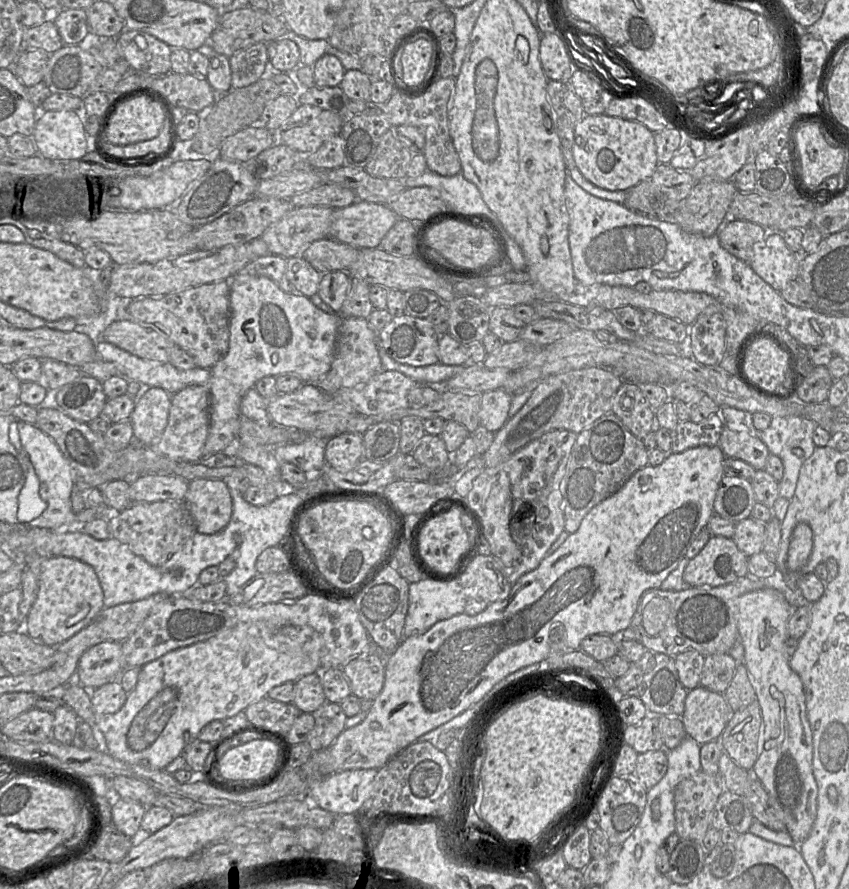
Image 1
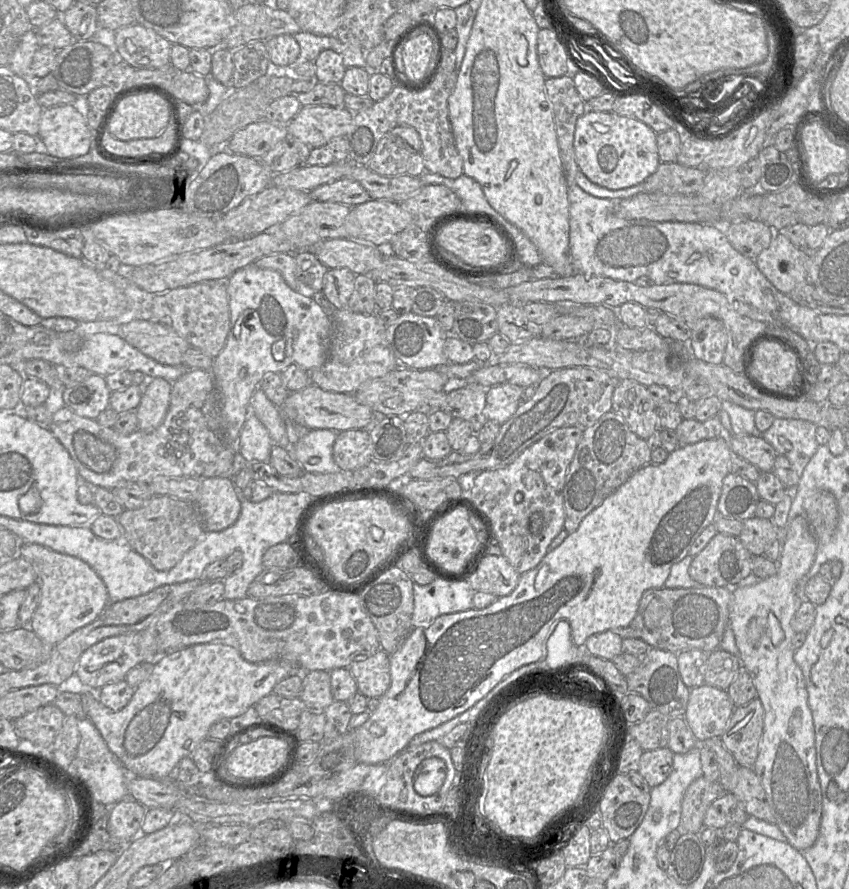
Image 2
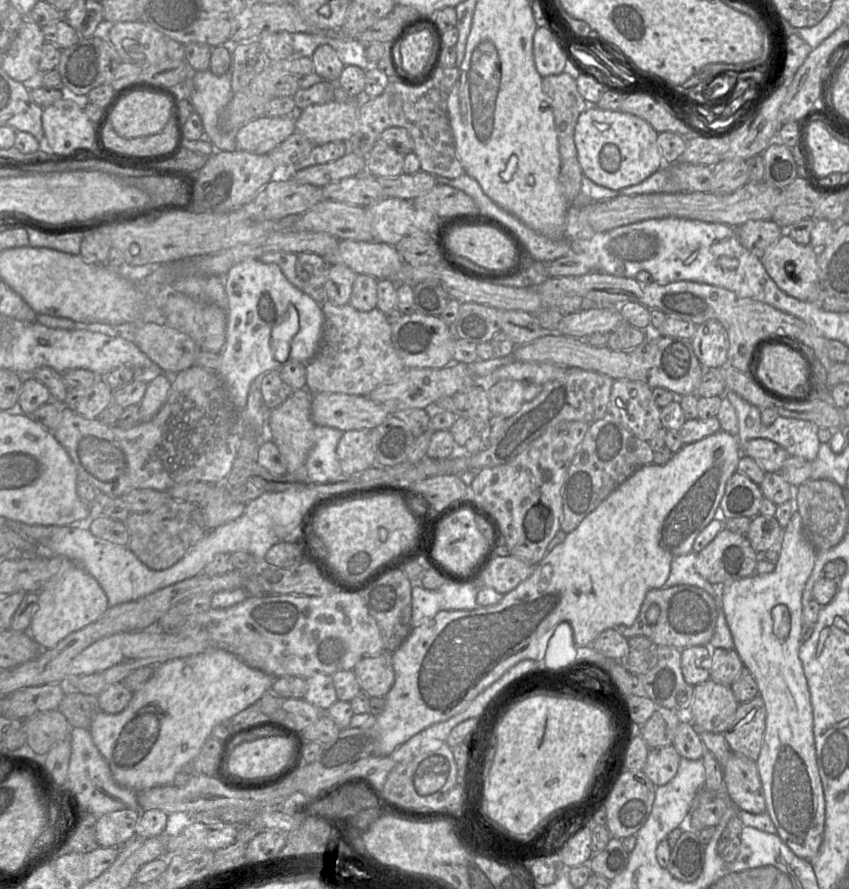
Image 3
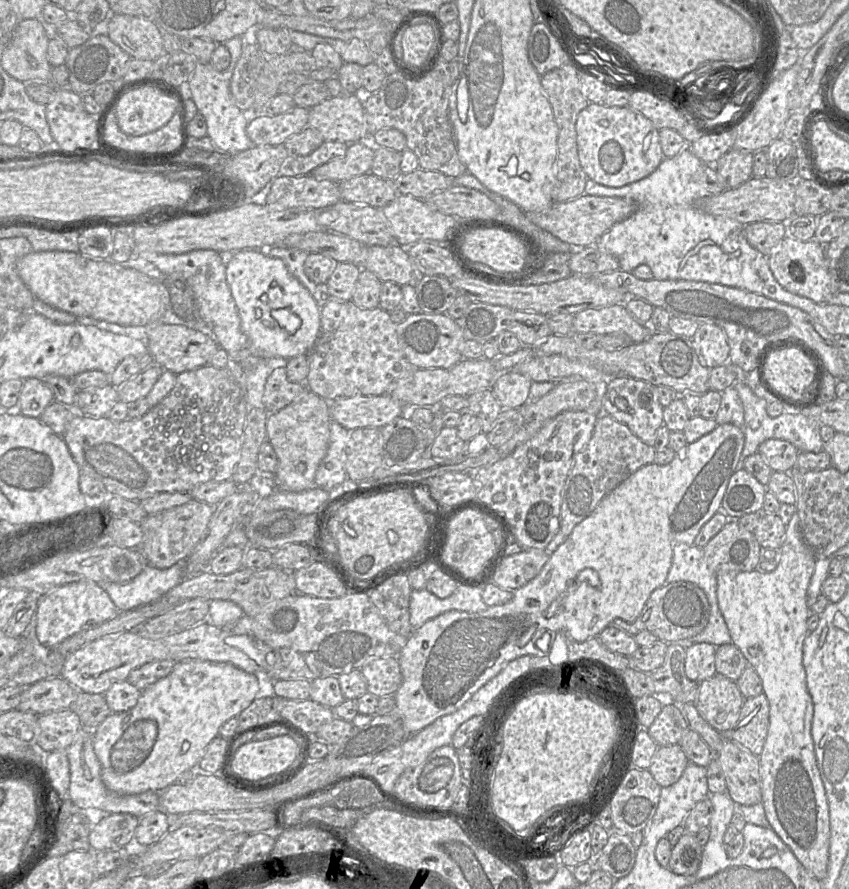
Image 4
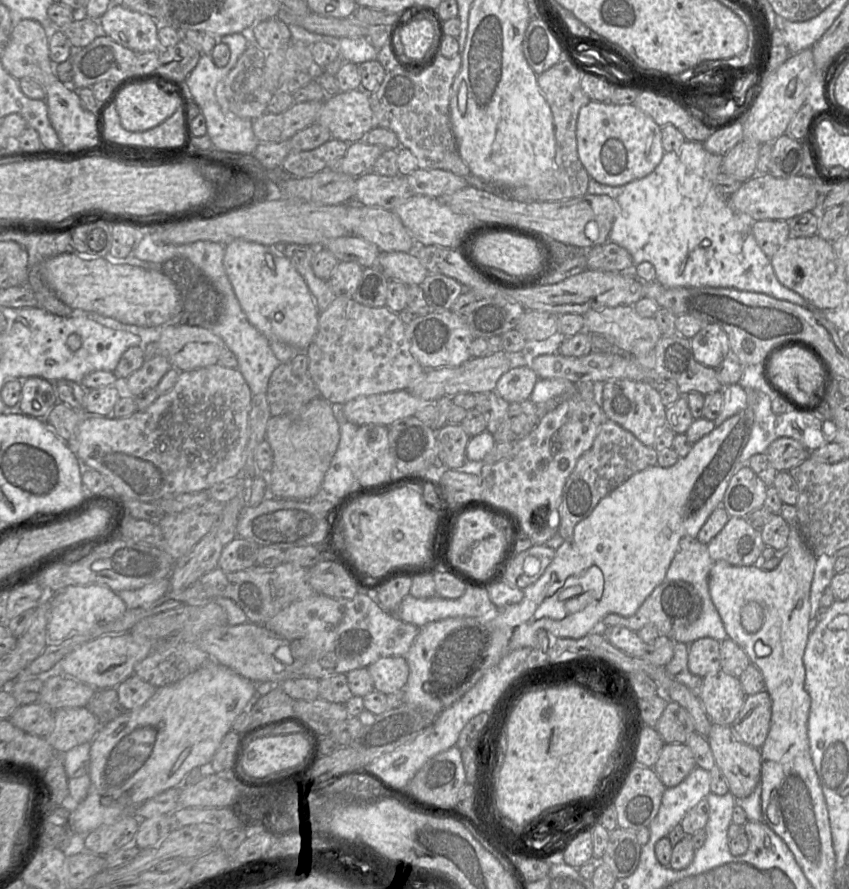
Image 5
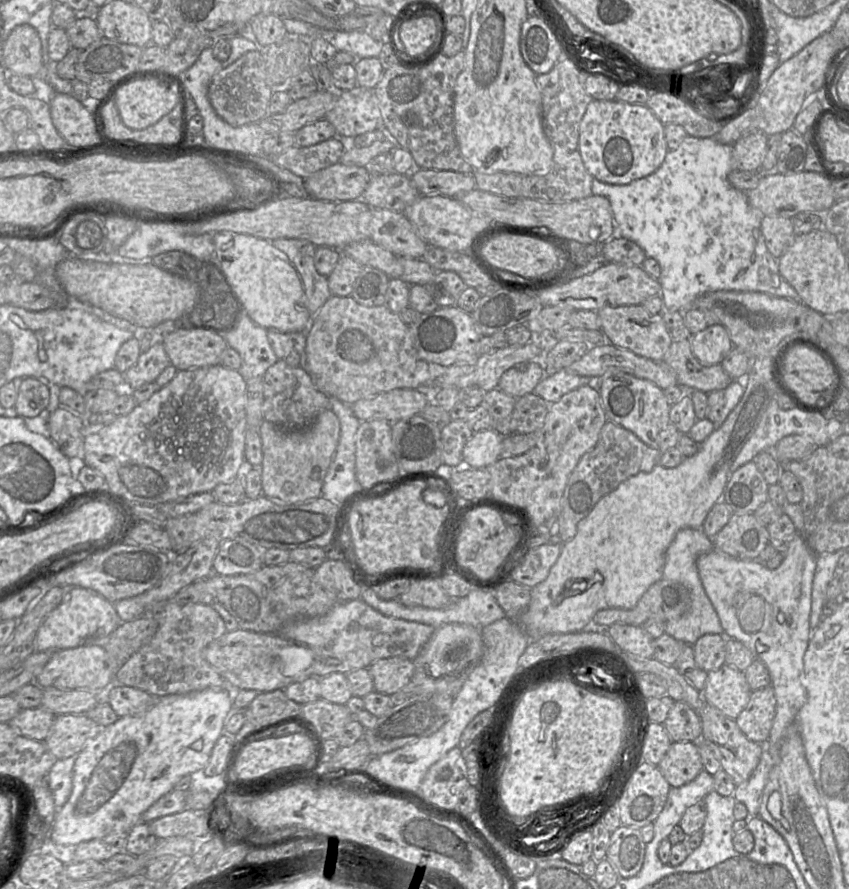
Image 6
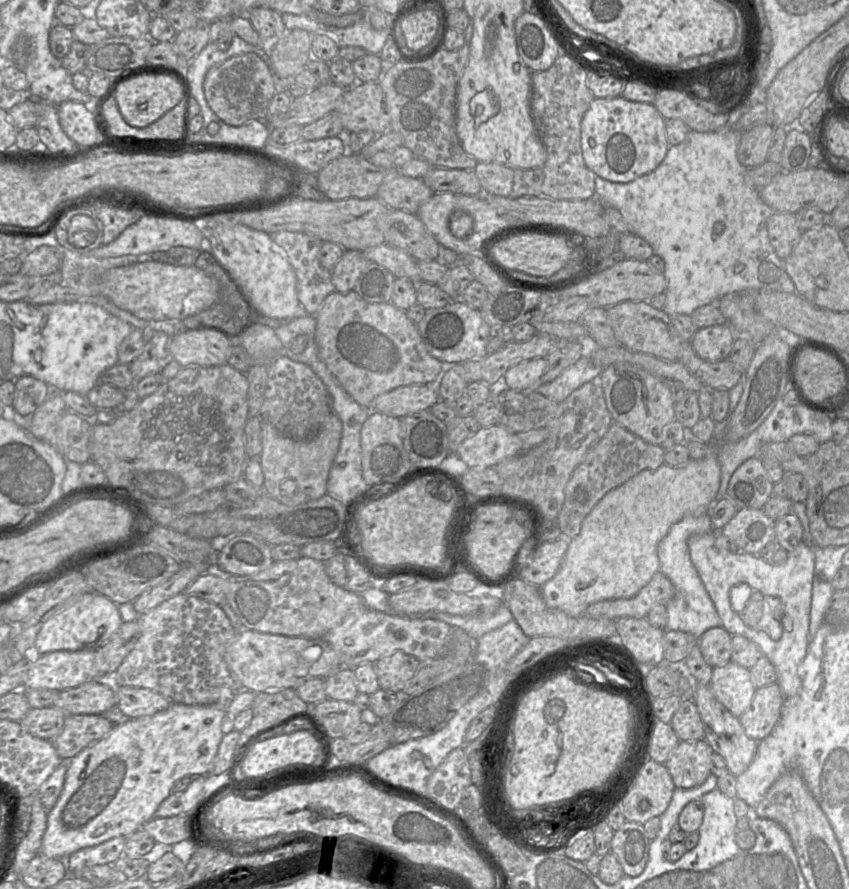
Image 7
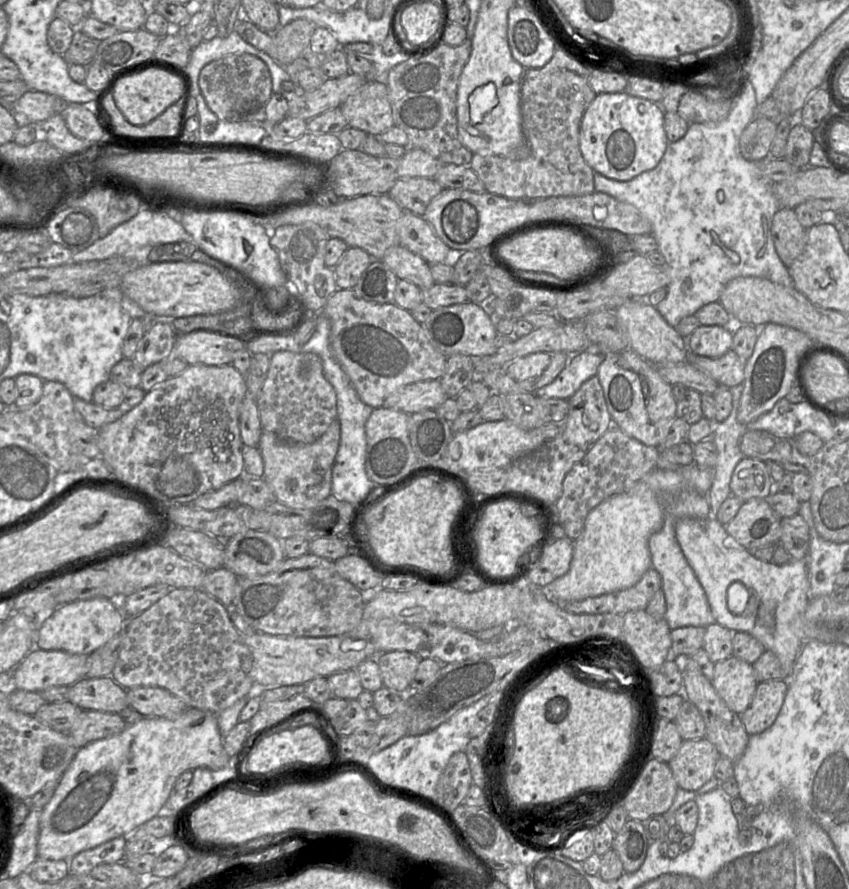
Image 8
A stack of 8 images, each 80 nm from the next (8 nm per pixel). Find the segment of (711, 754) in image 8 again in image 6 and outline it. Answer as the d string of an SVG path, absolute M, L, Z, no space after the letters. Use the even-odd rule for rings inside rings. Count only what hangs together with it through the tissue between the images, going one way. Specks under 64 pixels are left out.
M673 742L658 769L671 787L693 781L703 770L697 742Z

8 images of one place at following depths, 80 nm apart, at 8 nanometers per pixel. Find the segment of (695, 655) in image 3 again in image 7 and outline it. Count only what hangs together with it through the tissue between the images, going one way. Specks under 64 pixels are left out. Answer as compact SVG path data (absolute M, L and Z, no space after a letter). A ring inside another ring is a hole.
M722 626L706 630L698 639L698 646L705 662L711 667L731 661L731 638Z

